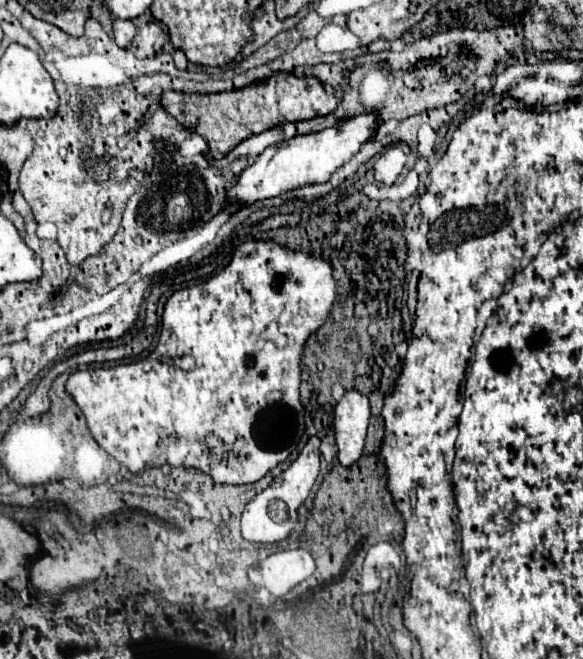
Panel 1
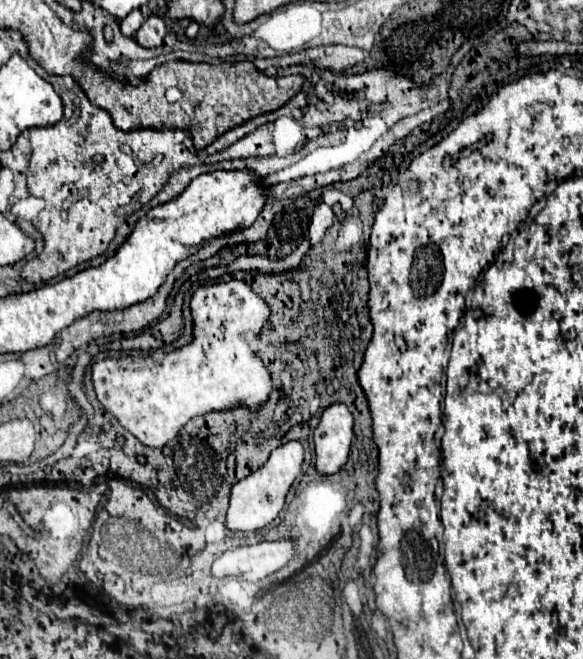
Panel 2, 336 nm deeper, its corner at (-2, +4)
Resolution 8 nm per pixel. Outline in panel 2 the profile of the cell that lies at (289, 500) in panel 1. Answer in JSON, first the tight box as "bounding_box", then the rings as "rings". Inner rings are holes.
{"bounding_box":[226,441,304,531],"rings":[[[290,441],[290,443],[274,449],[270,459],[256,473],[238,481],[232,487],[232,495],[230,495],[230,507],[228,507],[228,515],[226,515],[228,529],[256,531],[256,529],[262,529],[268,523],[272,523],[278,517],[278,513],[284,509],[284,499],[290,491],[290,485],[300,475],[302,463],[304,463],[304,447],[300,445],[300,441]]]}

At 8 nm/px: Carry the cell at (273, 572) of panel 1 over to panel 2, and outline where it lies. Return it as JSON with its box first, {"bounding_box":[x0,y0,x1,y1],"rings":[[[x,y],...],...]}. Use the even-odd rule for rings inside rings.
{"bounding_box":[212,539,296,581],"rings":[[[290,539],[262,541],[250,547],[236,547],[218,557],[212,565],[214,577],[236,575],[246,581],[262,581],[286,567],[296,557],[296,545]]]}

